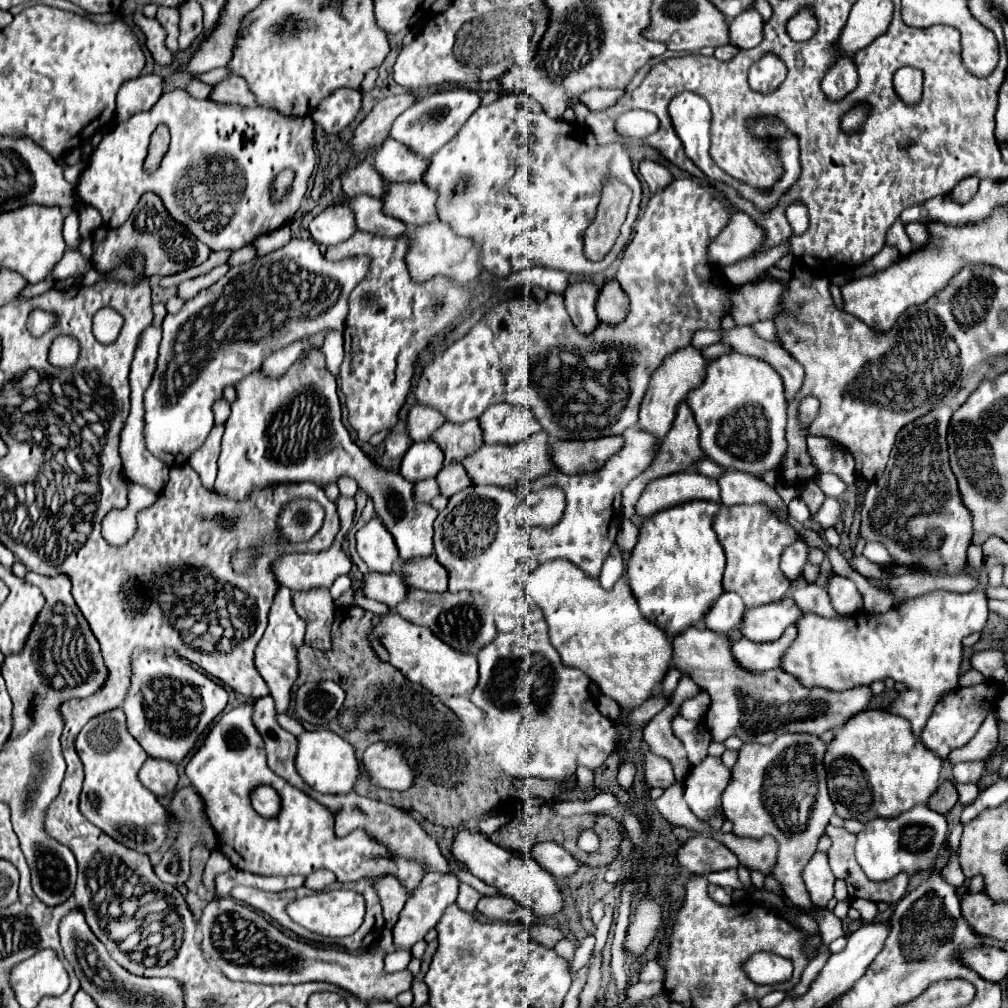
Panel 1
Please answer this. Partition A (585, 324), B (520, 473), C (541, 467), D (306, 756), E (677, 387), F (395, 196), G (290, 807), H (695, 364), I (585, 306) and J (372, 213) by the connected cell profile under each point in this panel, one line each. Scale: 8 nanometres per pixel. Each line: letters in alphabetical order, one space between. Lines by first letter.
A I
B C
D
E H
F
G
J

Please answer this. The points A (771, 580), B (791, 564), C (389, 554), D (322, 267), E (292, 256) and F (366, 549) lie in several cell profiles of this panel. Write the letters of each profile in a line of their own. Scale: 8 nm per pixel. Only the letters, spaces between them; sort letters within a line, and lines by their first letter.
A
B
C F
D E

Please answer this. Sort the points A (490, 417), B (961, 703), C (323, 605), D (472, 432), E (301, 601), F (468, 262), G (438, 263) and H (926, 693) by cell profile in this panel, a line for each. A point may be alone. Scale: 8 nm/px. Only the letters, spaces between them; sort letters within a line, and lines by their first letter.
A
B
C E
D
F G
H

